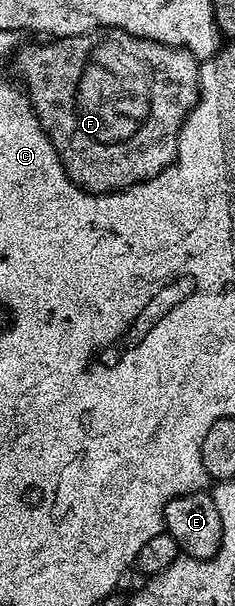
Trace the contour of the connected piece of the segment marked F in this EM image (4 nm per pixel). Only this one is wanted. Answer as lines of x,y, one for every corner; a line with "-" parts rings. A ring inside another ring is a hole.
97,29
94,33
84,33
74,37
59,37
44,42
46,45
29,45
18,48
17,73
21,76
20,84
27,94
29,102
33,104
35,115
41,121
45,134
51,139
67,175
81,189
89,193
117,193
121,189
131,187
140,181
146,181
149,177
159,175
177,157
177,140
181,124
185,121
193,106
197,104
201,92
201,70
197,58
193,57
185,49
174,45
164,45
158,41
139,39
130,33
124,33
118,29

